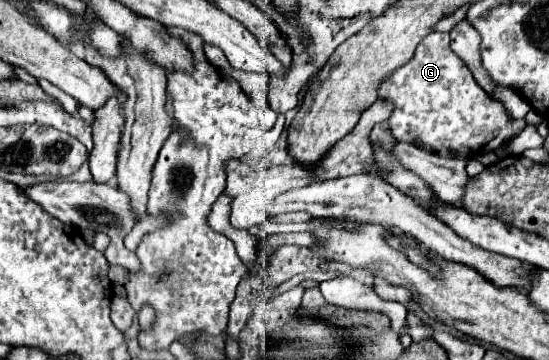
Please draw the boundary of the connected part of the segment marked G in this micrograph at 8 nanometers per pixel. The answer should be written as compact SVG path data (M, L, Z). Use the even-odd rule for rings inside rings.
M429 33L417 47L413 59L403 67L391 71L387 79L379 85L379 99L391 101L393 111L389 115L389 125L397 141L405 141L421 147L423 151L431 151L433 155L447 159L473 159L495 151L505 145L511 137L525 129L523 119L511 119L503 107L503 103L495 101L471 75L465 63L451 51L449 33Z

